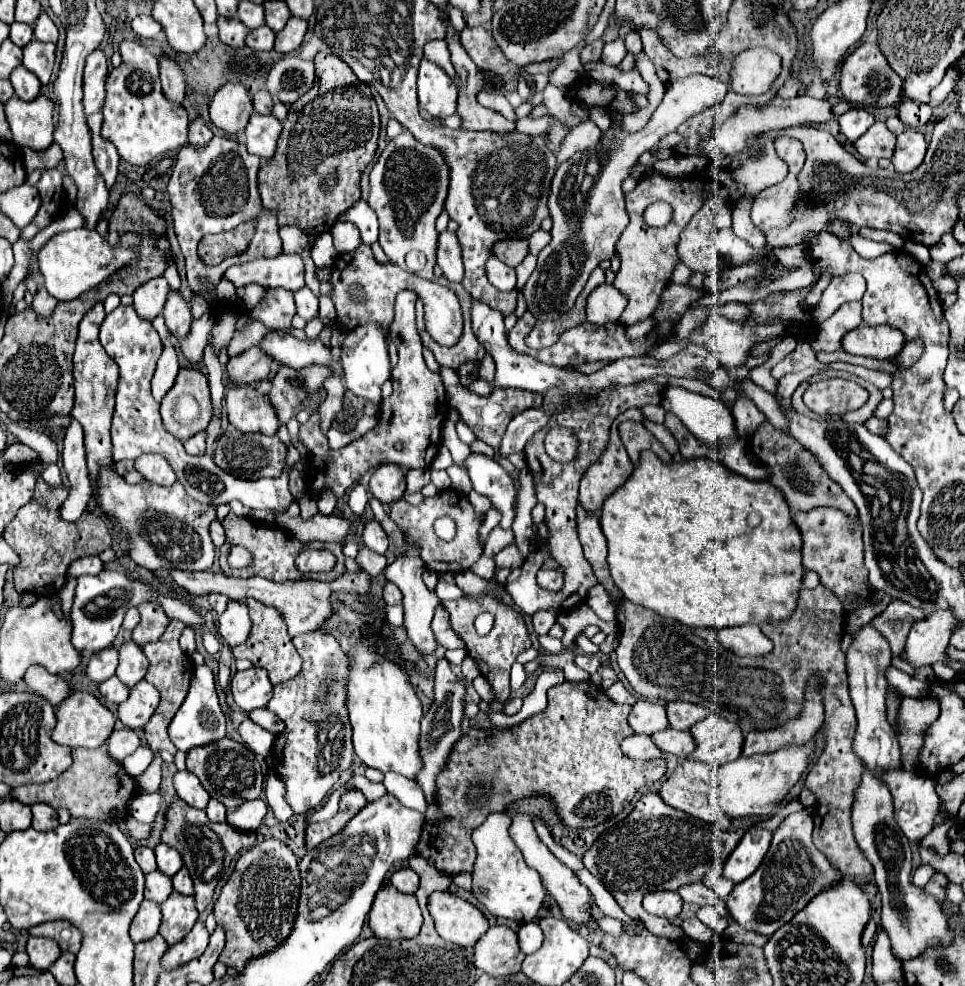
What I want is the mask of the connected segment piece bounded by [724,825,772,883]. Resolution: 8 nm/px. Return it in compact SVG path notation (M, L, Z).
M758 825L750 827L728 857L728 861L724 863L724 877L732 879L734 883L740 883L750 877L762 863L770 841L772 833L768 829L762 829Z

